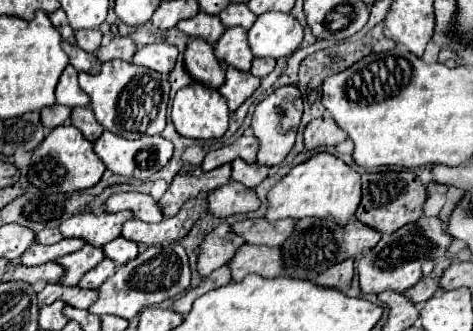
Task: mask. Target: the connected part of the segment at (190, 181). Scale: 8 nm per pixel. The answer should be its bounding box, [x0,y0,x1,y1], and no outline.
[157,165,231,217]

